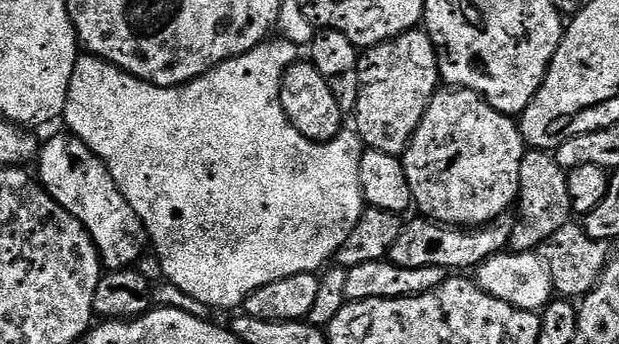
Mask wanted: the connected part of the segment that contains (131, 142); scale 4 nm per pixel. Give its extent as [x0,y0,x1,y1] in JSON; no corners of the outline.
[63,37,367,308]

